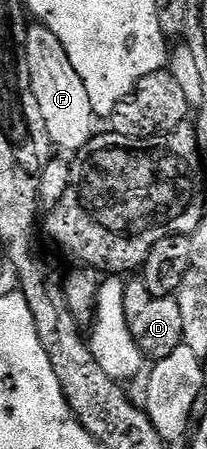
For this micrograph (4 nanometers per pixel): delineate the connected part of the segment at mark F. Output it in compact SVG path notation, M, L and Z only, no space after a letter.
M36 22L28 25L25 53L27 70L31 74L31 90L35 94L35 102L39 102L50 141L56 147L58 144L59 147L66 148L69 154L76 154L95 136L93 107L91 98L87 98L87 86L83 86L83 78L75 74L75 66L71 66L67 50L63 50L63 42L59 42L59 38L55 38L55 34L47 30L47 26Z

